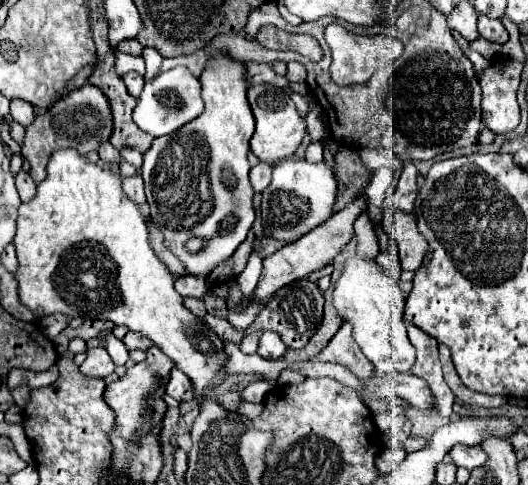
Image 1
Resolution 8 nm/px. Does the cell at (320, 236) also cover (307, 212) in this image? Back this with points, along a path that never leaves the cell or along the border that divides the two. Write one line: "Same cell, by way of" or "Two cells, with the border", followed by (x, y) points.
Two cells, with the border (300, 239), (303, 238), (303, 235), (308, 235), (309, 231), (313, 231), (315, 227), (321, 226), (321, 223), (325, 223), (332, 216)

